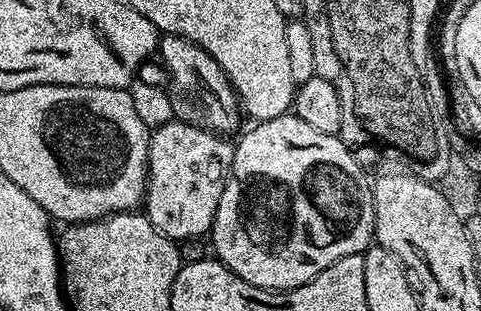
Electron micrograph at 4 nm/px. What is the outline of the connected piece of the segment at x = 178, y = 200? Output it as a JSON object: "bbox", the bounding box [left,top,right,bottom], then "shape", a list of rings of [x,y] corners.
{"bbox":[145,120,235,239],"shape":[[[172,120],[151,130],[145,213],[167,238],[202,239],[210,231],[217,204],[221,204],[221,192],[231,172],[235,147],[230,141],[227,143],[224,135],[210,128],[179,121]]]}

